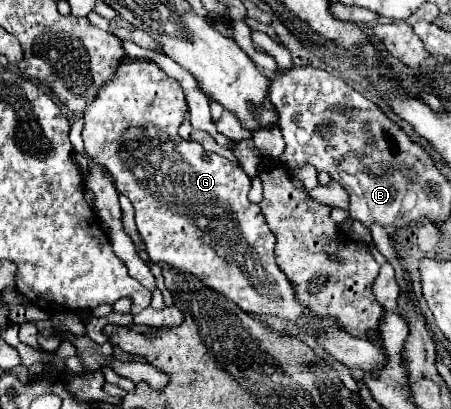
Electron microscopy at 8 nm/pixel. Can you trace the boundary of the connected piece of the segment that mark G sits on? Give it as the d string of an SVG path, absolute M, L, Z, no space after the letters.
M152 60L124 62L116 70L116 78L106 82L94 102L84 110L84 150L86 154L106 166L112 174L114 186L124 194L136 212L136 226L146 244L146 254L152 262L166 262L168 266L196 276L206 288L220 292L224 298L238 304L248 314L274 314L294 322L298 316L308 316L320 324L316 342L322 344L336 360L348 368L362 368L374 372L388 360L370 340L360 340L346 334L334 320L312 316L312 312L296 302L288 278L274 262L276 238L270 232L258 204L248 200L250 178L246 172L228 162L224 156L206 152L200 144L180 138L178 128L184 122L188 108L180 84L166 76L166 72Z

